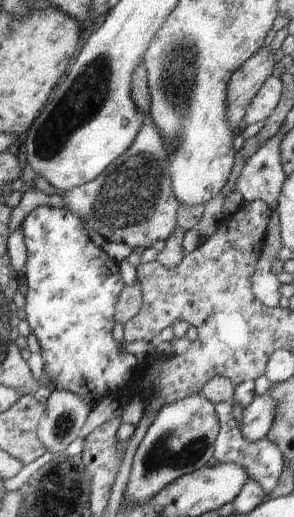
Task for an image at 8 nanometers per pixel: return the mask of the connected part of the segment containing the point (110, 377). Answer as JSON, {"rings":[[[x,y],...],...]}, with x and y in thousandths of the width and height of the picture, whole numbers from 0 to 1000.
{"rings":[[[150,391],[116,395],[102,408],[85,410],[65,437],[92,482],[82,526],[92,545],[85,625],[95,640],[119,646],[136,669],[133,683],[150,696],[139,741],[170,739],[187,754],[252,758],[320,793],[337,774],[374,770],[439,745],[452,731],[449,716],[476,706],[459,687],[418,681],[418,669],[391,665],[378,650],[395,588],[425,549],[405,528],[401,507],[310,466],[282,427],[228,400],[180,400]]]}

